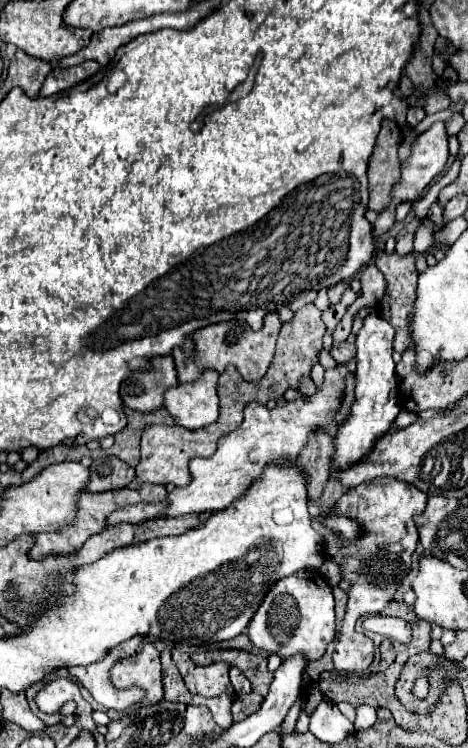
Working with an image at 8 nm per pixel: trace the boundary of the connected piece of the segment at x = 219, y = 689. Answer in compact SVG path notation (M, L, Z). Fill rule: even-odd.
M176 648L172 650L172 660L180 669L180 675L184 677L186 687L192 693L198 693L202 697L218 697L220 693L236 695L230 681L228 681L228 665L218 661L208 667L196 665L187 653Z

